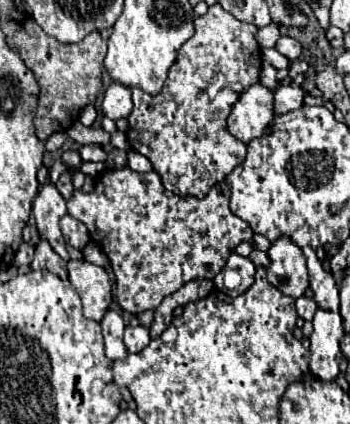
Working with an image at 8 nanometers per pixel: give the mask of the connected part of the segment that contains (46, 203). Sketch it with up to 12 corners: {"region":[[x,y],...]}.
{"region":[[51,183],[33,201],[37,231],[61,259],[77,257],[65,243],[59,219],[65,199]]}

